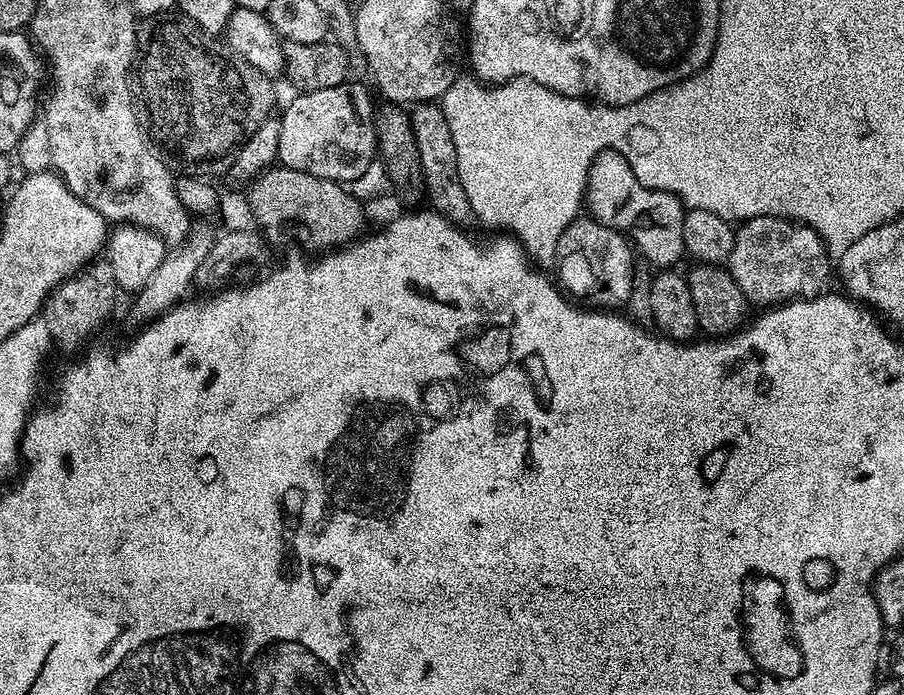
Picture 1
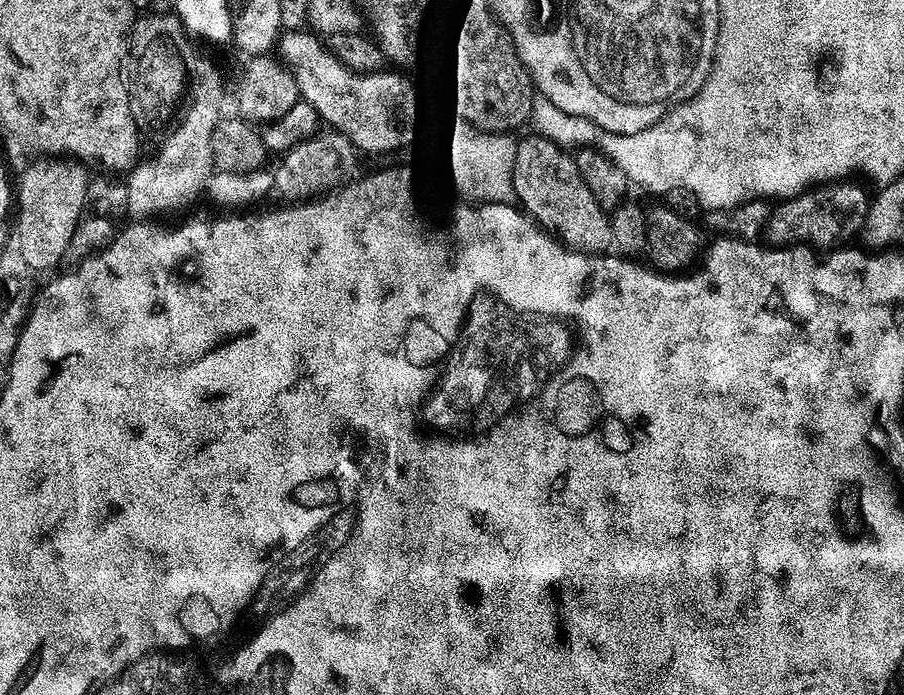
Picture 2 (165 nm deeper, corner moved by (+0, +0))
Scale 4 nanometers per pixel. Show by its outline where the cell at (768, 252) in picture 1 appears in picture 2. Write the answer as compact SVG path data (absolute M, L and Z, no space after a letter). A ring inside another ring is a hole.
M839 187L827 189L825 196L805 194L775 205L776 213L766 220L766 236L772 246L807 246L812 250L832 250L849 243L852 232L859 233L864 226L864 217L870 200L860 192L839 192Z

